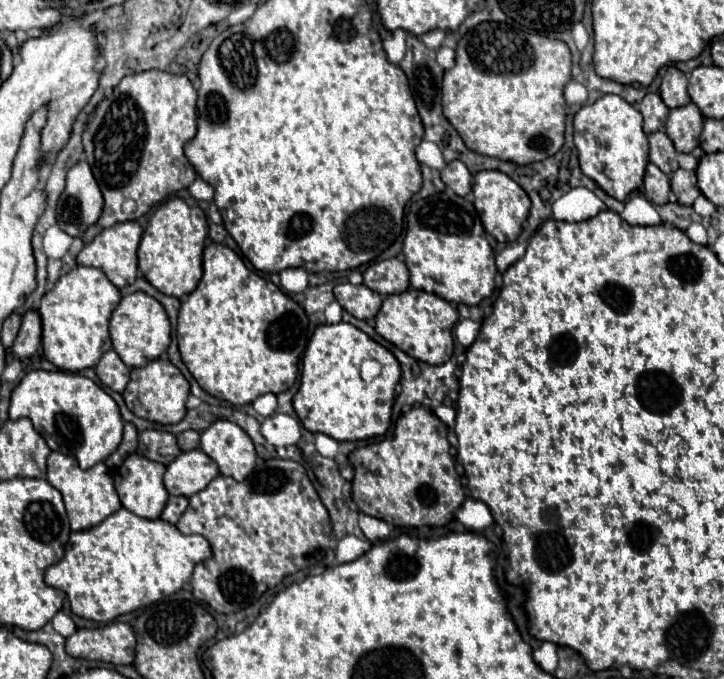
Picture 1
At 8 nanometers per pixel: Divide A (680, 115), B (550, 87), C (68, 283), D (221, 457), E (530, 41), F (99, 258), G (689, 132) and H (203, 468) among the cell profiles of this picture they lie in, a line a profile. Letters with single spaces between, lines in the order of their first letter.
A G
B E
C
D
F
H

